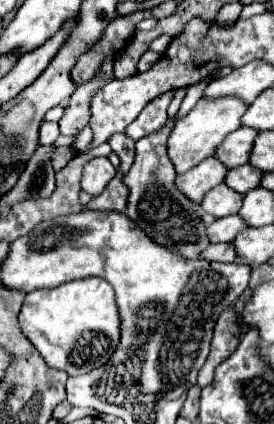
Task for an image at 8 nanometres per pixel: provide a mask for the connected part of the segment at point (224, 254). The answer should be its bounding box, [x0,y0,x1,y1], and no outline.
[201,241,237,263]

